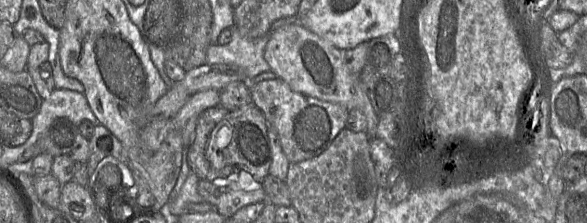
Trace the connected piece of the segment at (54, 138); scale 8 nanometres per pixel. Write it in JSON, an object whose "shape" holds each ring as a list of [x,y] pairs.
{"shape":[[[57,119],[34,146],[25,150],[17,163],[33,160],[43,153],[53,157],[67,155],[74,162],[87,162],[90,156],[90,141],[84,138],[78,127],[68,119]]]}

